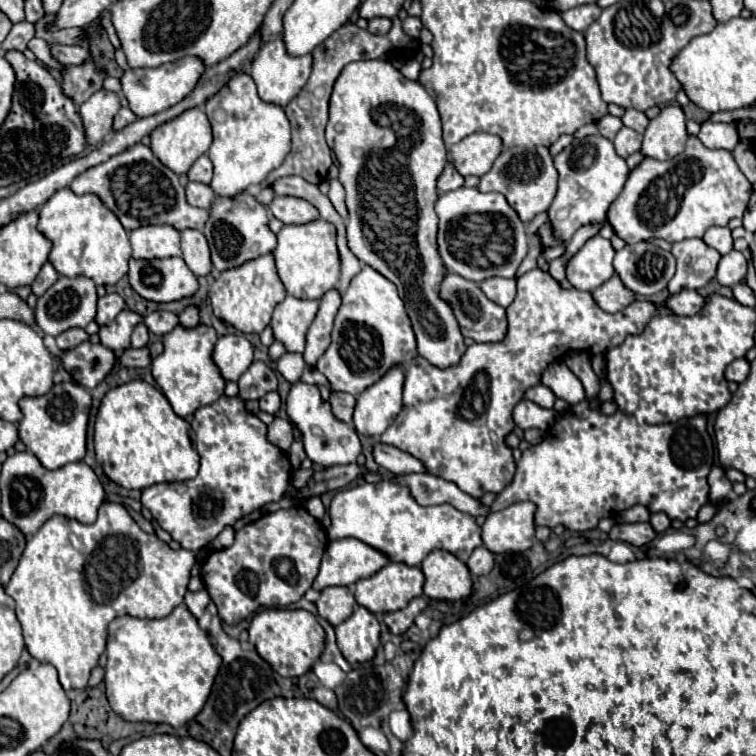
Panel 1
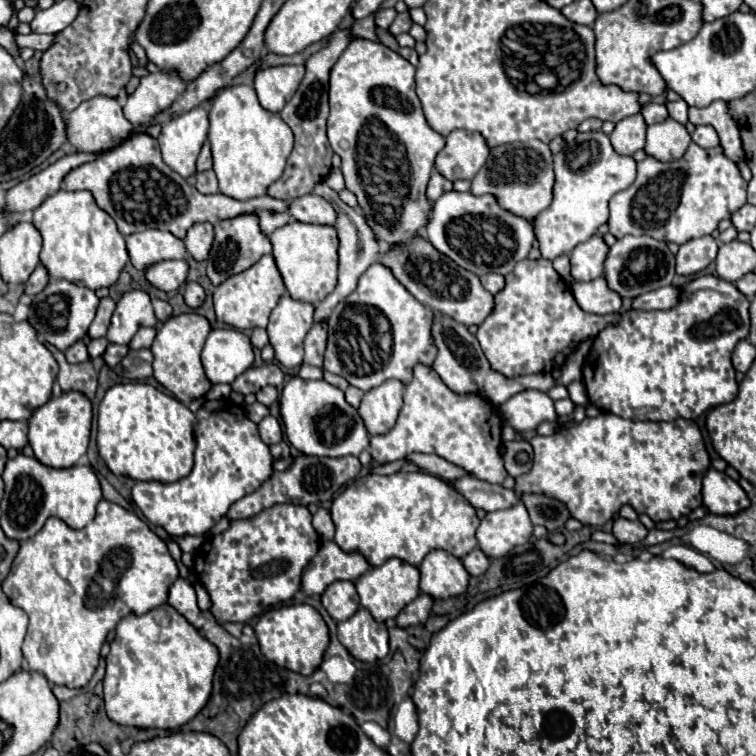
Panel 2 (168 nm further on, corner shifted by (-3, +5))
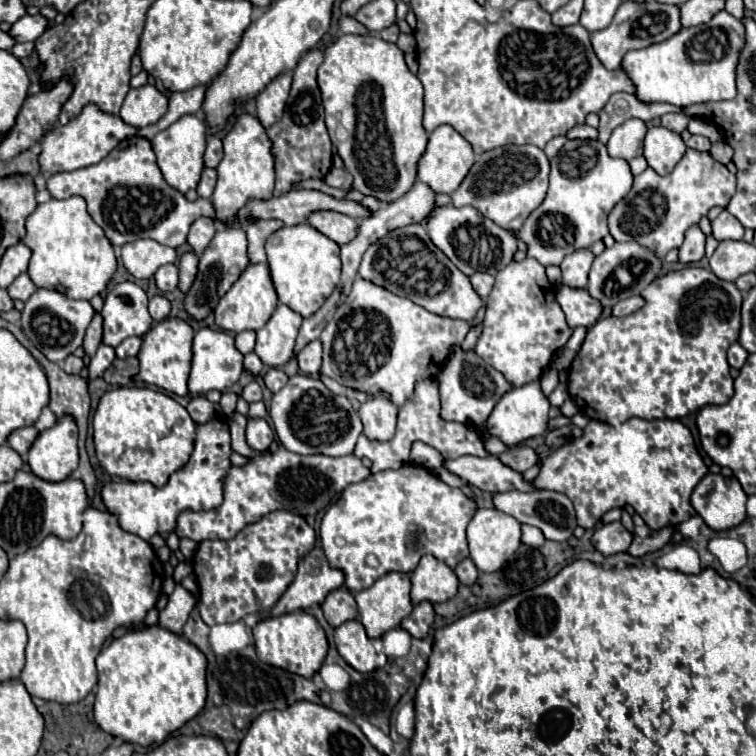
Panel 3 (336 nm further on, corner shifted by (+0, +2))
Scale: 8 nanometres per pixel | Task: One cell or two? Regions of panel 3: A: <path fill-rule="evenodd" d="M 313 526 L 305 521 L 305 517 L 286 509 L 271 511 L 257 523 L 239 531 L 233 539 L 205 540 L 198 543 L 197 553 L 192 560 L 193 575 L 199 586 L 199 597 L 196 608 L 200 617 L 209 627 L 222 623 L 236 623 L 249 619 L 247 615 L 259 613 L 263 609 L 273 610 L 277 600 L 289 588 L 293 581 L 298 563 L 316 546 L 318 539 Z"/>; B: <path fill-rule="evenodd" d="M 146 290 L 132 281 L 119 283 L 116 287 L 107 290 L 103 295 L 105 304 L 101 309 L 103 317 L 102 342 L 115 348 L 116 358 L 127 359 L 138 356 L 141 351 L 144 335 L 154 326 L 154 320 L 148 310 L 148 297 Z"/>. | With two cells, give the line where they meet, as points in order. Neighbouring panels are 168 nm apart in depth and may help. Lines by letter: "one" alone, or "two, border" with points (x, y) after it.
A: one
B: two, border (141, 338), (138, 335), (129, 336), (116, 348)

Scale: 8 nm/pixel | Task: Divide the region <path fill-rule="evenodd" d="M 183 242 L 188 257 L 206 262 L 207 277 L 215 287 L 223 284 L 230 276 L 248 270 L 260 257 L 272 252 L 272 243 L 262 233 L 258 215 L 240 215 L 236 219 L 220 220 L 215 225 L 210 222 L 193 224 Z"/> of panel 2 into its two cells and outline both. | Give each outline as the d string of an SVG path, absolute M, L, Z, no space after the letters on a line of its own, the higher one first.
M240 215L236 216L236 219L220 220L220 223L216 223L213 227L214 243L211 246L209 258L205 262L207 277L215 287L223 284L230 276L248 270L260 260L260 257L272 252L272 243L269 237L262 233L258 215Z
M199 222L188 229L184 245L187 255L195 261L205 261L209 258L211 246L214 243L215 229L210 222Z

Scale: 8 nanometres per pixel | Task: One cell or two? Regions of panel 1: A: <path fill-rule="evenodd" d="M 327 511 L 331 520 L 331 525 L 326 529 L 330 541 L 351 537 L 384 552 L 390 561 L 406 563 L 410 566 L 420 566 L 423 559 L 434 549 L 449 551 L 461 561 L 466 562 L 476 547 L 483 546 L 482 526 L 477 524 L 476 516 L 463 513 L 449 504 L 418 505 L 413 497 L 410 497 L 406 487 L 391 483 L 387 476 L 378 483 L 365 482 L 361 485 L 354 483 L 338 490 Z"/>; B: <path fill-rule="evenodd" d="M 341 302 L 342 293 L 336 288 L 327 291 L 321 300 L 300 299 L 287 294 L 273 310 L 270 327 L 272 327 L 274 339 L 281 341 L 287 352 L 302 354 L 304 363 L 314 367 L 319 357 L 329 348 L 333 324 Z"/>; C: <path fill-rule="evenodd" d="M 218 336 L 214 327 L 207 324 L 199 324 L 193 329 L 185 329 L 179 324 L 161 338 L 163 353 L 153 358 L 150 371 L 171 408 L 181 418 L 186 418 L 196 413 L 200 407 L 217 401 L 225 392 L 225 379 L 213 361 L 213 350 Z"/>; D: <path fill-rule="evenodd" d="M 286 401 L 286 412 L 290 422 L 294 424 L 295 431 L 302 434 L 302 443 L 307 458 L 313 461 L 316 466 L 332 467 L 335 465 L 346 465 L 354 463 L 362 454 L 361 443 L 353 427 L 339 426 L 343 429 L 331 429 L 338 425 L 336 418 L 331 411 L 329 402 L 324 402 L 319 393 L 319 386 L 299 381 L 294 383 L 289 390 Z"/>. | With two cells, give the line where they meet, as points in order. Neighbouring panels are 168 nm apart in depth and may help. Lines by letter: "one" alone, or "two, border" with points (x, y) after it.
A: one
B: two, border (320, 300), (316, 315), (310, 322), (306, 332), (302, 353)
C: one
D: one

